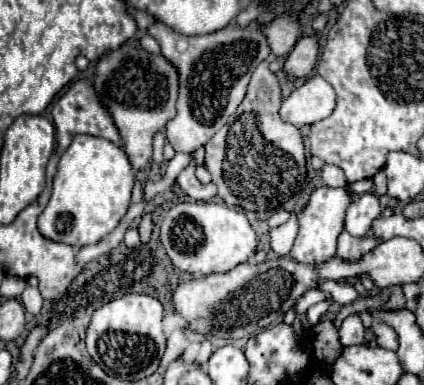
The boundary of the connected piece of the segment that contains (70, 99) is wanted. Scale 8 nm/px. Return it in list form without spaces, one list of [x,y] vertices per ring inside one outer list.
[[[77,81],[69,87],[69,91],[53,105],[53,123],[55,123],[55,129],[57,129],[57,149],[53,153],[53,161],[49,165],[49,175],[53,175],[53,163],[57,161],[61,149],[67,149],[71,145],[71,139],[75,133],[89,133],[93,137],[103,137],[103,139],[109,139],[113,143],[121,143],[121,137],[117,133],[117,127],[113,125],[109,113],[101,107],[101,103],[97,101],[95,93],[93,93],[93,87],[91,83],[87,81]]]

